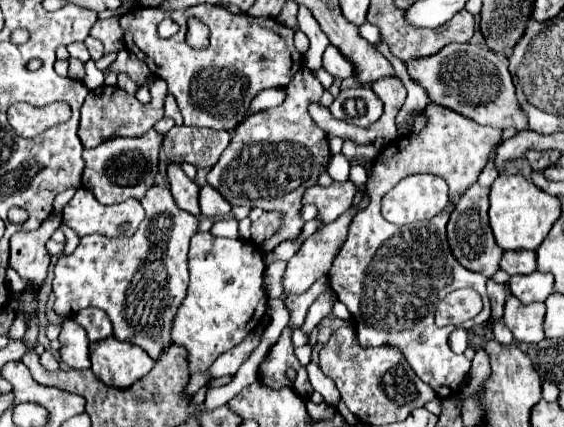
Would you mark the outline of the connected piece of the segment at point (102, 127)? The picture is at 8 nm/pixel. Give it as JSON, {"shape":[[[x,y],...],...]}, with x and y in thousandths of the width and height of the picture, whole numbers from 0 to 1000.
{"shape":[[[271,180],[264,190],[264,208],[271,222],[271,237],[264,246],[254,246],[250,237],[243,237],[243,227],[225,222],[218,208],[211,204],[193,204],[193,199],[179,199],[172,208],[165,208],[154,222],[154,237],[144,251],[144,283],[140,283],[140,326],[147,335],[151,349],[165,349],[168,340],[197,326],[200,316],[218,316],[218,321],[246,321],[254,311],[261,311],[285,274],[289,274],[289,237],[296,222],[296,199],[289,185]]]}

